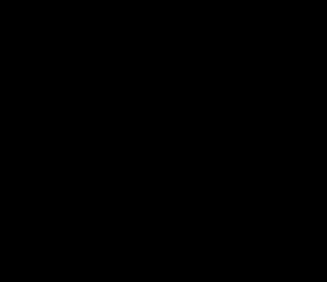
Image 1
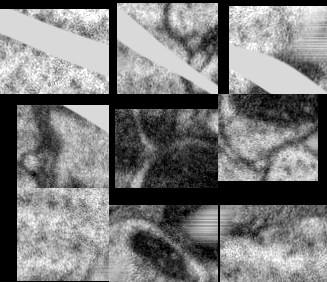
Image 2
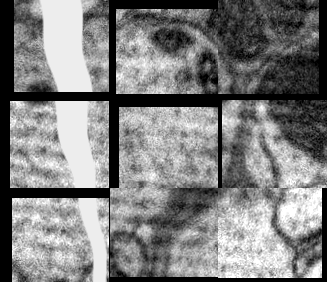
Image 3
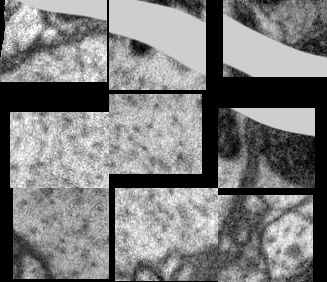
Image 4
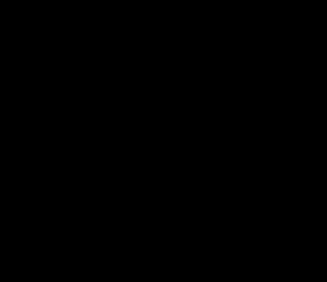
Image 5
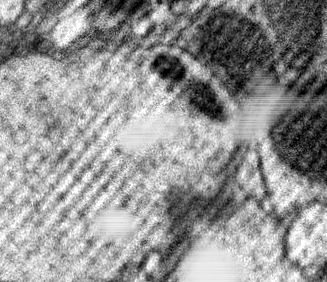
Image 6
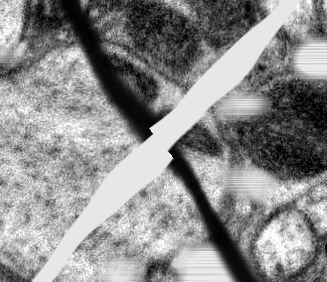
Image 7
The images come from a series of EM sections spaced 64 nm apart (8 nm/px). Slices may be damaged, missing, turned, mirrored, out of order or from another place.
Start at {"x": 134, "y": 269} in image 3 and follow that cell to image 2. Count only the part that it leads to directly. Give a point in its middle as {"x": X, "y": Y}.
{"x": 23, "y": 187}

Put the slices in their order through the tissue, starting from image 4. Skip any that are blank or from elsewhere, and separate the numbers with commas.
4, 7, 3, 6, 2

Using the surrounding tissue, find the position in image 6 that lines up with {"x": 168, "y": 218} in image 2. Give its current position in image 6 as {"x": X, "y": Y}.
{"x": 200, "y": 47}

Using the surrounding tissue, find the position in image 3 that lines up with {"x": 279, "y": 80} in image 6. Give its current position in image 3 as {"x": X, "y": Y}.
{"x": 267, "y": 50}

